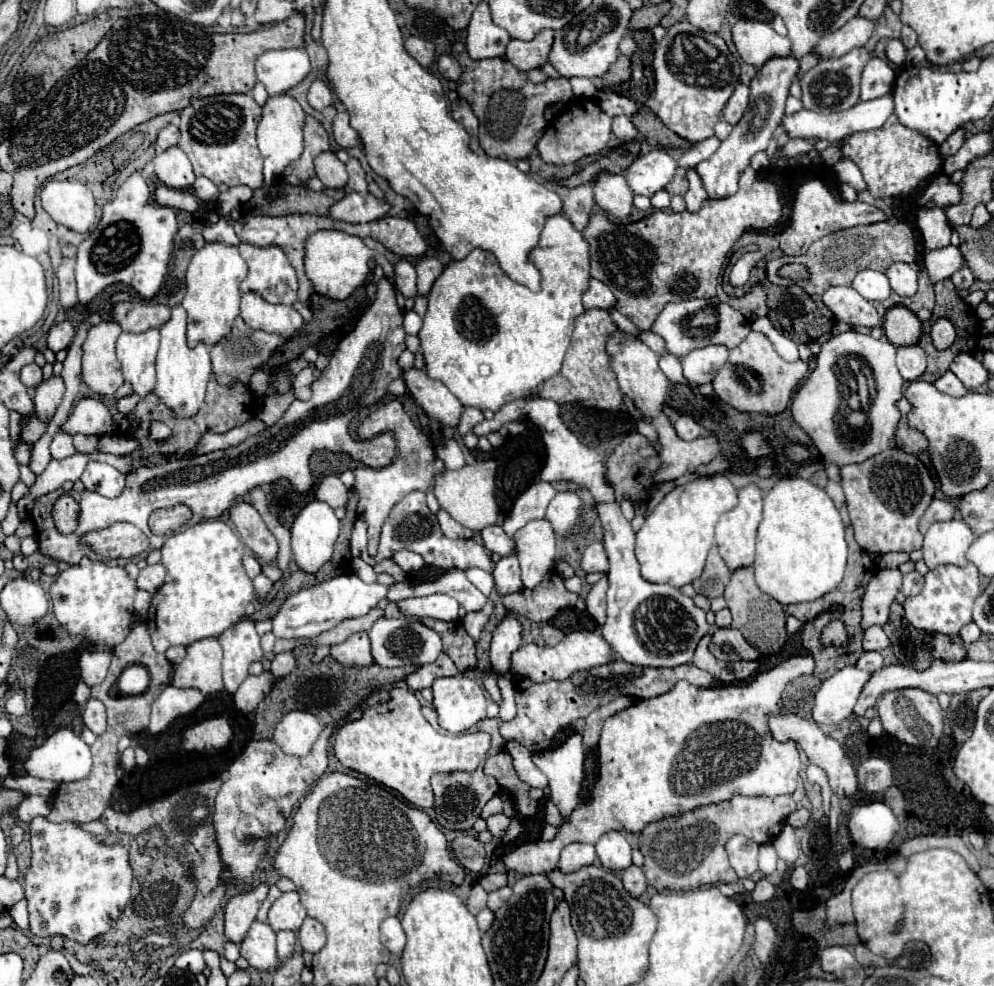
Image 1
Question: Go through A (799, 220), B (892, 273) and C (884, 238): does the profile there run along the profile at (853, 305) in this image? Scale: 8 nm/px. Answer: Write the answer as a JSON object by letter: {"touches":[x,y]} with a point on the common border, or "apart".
{"A":"apart","B":"apart","C":{"touches":[825,290]}}

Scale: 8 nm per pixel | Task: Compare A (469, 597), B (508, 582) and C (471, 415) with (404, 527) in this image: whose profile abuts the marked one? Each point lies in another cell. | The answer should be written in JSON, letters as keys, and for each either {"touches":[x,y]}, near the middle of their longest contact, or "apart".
{"A":{"touches":[454,567]},"B":{"touches":[494,567]},"C":"apart"}

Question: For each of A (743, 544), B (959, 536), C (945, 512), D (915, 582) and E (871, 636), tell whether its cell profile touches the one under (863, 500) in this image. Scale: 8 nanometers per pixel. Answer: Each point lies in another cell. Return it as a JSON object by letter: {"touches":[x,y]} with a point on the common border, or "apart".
{"A":"apart","B":{"touches":[922,541]},"C":{"touches":[922,515]},"D":"apart","E":"apart"}

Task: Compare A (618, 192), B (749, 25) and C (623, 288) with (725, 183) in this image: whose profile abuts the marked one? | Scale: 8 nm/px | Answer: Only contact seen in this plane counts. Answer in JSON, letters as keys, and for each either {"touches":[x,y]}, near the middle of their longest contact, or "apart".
{"A":"apart","B":{"touches":[774,56]},"C":{"touches":[735,192]}}

